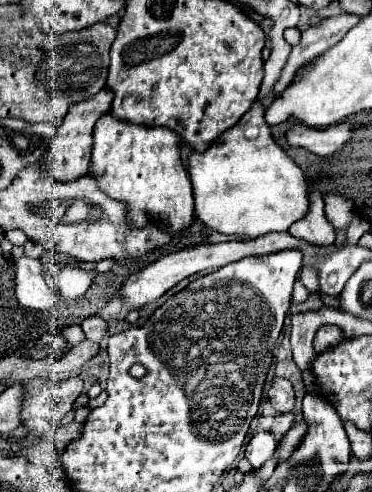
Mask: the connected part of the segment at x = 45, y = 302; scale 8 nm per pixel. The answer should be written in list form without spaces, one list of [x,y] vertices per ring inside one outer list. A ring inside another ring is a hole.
[[[28,256],[16,260],[16,298],[30,310],[46,310],[58,304],[58,294],[44,280],[40,260]]]

